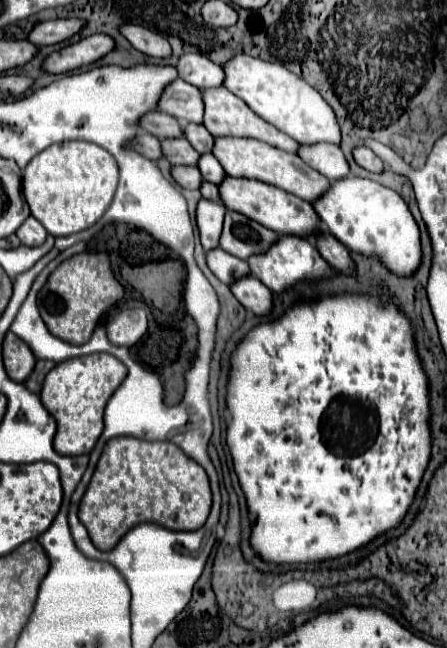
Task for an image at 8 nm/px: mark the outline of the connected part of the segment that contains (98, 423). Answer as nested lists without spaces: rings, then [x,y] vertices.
[[[89,354],[57,364],[43,382],[41,402],[57,420],[57,434],[53,438],[55,452],[65,456],[89,454],[103,432],[103,408],[115,388],[127,376],[127,368],[111,354]]]

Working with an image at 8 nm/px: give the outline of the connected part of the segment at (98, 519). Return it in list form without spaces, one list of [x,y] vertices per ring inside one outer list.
[[[133,436],[111,438],[97,462],[91,482],[79,504],[79,520],[87,528],[95,548],[111,550],[121,536],[141,522],[155,522],[171,530],[197,530],[205,524],[211,508],[211,490],[205,470],[173,442],[147,442]]]

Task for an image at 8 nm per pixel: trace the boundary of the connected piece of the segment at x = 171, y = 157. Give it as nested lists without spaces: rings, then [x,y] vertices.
[[[185,138],[161,140],[161,146],[163,146],[163,158],[167,158],[171,164],[187,164],[187,166],[197,164],[199,152],[195,152]]]

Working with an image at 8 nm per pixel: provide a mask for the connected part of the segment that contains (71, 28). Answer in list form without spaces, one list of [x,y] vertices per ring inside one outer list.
[[[63,18],[63,20],[51,20],[51,22],[41,22],[37,24],[27,40],[31,44],[37,44],[37,46],[49,46],[49,44],[57,44],[57,42],[63,42],[67,38],[71,38],[73,34],[77,34],[83,26],[83,20],[77,20],[77,18]]]

